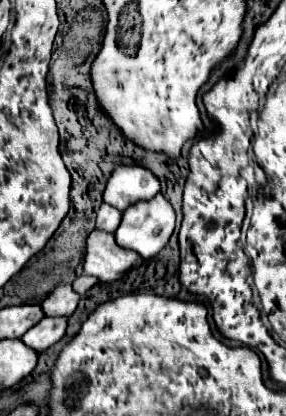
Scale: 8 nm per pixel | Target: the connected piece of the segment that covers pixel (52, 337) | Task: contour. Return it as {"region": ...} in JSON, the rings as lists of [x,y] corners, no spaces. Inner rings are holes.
{"region":[[[43,318],[37,326],[29,328],[29,332],[21,336],[21,342],[27,348],[33,348],[35,352],[43,352],[63,338],[65,328],[67,318]]]}

